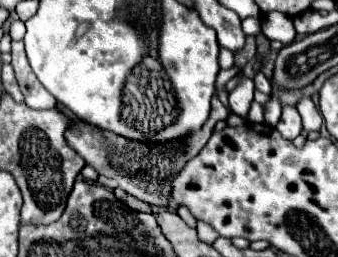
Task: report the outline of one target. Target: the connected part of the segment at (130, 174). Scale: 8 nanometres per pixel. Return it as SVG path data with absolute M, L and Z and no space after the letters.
M217 95L211 101L211 115L209 121L197 131L191 133L189 137L183 137L181 141L173 141L173 145L137 145L135 141L129 141L125 137L117 137L115 133L97 129L89 125L89 131L81 131L81 123L75 125L75 131L67 131L67 141L71 145L71 149L75 149L87 165L95 167L95 171L99 175L111 177L117 181L117 185L127 191L129 195L149 203L149 205L163 205L169 207L171 203L171 179L177 177L177 173L181 171L181 167L185 167L185 163L189 159L193 159L209 141L213 127L219 119L227 119L229 117L229 109L217 99Z

